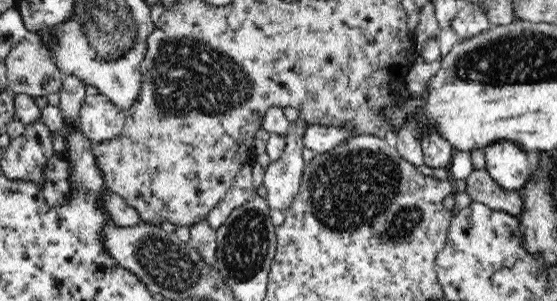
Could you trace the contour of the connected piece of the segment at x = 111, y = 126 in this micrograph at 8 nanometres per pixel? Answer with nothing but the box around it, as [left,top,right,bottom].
[77,94,126,143]

